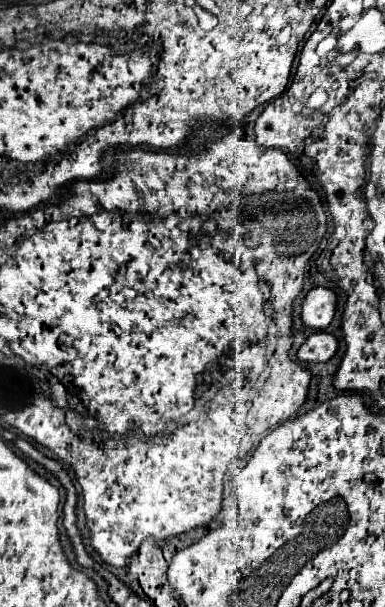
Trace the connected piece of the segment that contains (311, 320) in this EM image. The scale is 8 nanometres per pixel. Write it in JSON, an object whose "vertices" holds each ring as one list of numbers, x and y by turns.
{"vertices":[[328,287,312,289,302,303,302,321,306,327,326,329,336,315,338,295]]}

